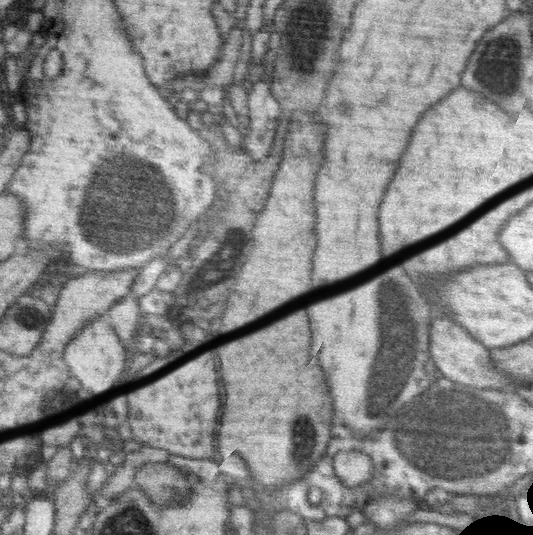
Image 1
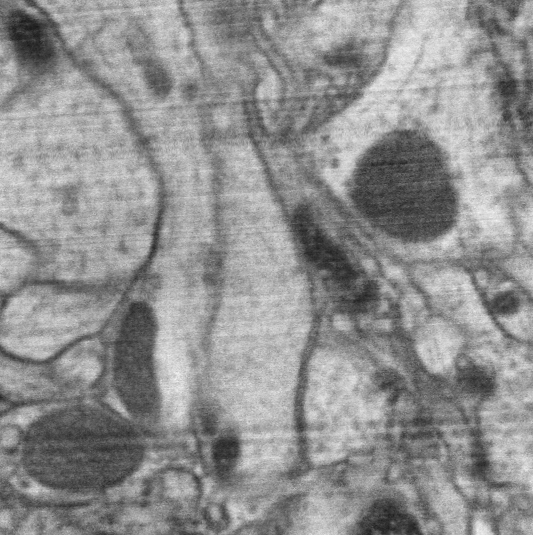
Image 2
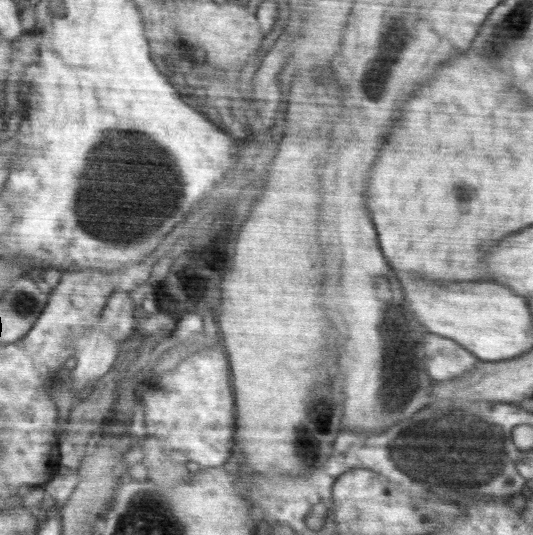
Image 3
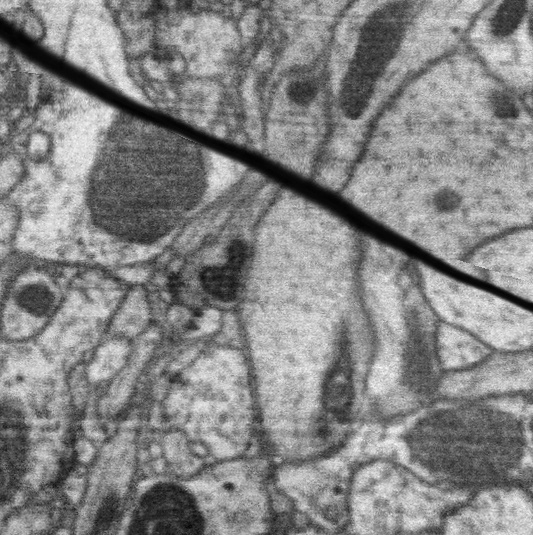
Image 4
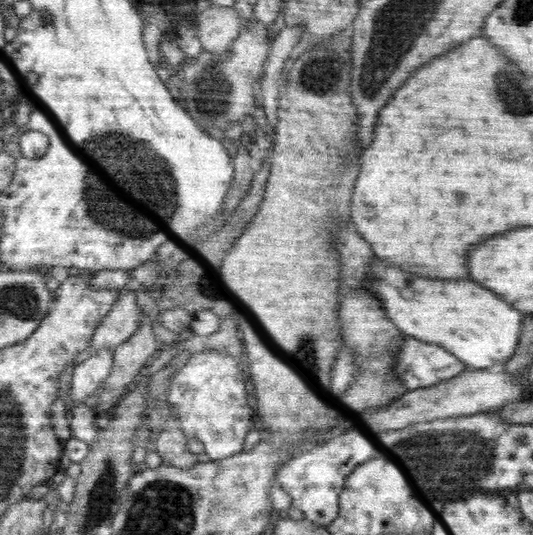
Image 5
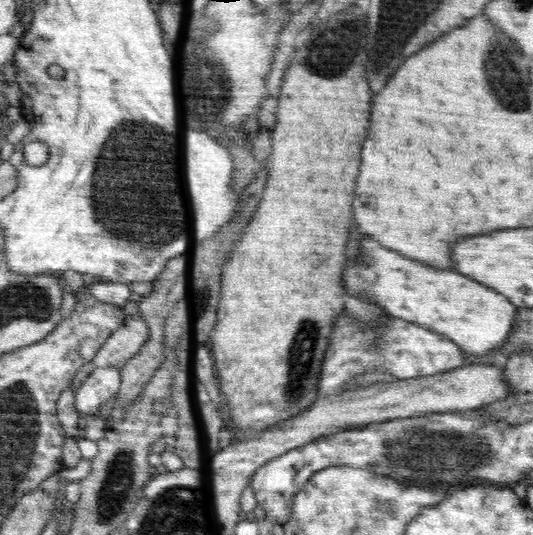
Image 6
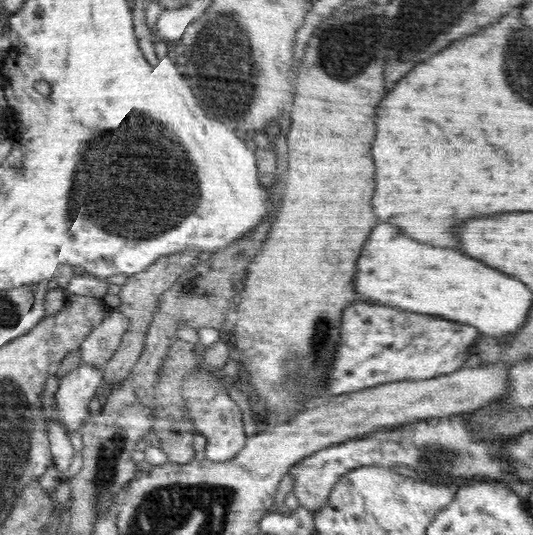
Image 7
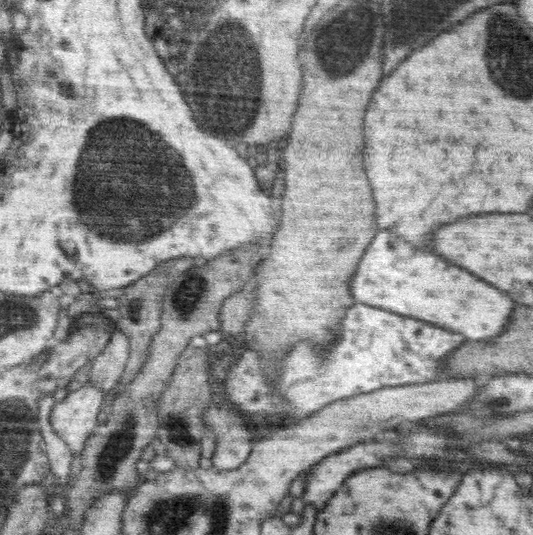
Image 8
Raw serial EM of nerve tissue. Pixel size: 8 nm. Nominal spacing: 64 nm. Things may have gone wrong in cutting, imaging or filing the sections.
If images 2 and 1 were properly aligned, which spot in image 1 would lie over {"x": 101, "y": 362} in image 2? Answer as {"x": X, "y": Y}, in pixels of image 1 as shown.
{"x": 429, "y": 343}

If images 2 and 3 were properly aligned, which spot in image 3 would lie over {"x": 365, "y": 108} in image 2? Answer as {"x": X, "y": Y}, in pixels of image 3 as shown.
{"x": 167, "y": 108}

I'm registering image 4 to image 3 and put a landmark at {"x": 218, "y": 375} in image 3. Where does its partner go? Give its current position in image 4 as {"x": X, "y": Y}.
{"x": 236, "y": 365}

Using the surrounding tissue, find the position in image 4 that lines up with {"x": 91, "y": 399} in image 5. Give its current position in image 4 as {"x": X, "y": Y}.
{"x": 102, "y": 398}

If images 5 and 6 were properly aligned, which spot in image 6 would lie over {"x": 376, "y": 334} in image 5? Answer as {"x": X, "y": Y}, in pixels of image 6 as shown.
{"x": 378, "y": 320}

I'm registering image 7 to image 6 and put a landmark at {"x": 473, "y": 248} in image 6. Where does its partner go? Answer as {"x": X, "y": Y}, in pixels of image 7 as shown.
{"x": 491, "y": 232}

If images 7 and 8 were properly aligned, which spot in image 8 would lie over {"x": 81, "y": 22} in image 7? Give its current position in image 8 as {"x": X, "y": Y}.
{"x": 90, "y": 8}

